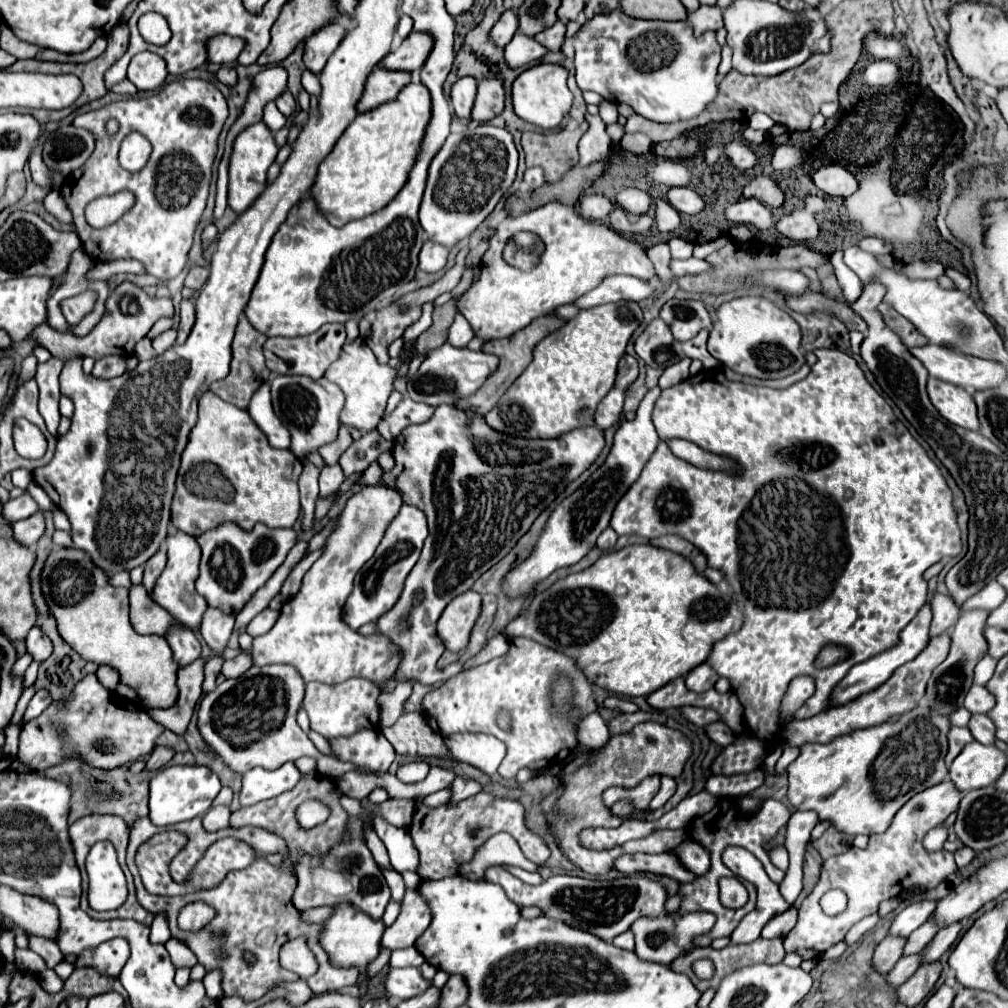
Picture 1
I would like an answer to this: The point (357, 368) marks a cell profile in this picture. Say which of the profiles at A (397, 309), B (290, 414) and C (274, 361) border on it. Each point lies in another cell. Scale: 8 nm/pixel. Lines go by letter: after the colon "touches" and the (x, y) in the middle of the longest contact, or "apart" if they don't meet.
A: touches (374, 353)
B: touches (342, 392)
C: touches (335, 360)

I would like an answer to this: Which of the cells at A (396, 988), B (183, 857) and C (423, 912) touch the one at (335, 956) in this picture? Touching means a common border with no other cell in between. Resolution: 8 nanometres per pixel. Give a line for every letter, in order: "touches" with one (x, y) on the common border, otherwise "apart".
A: apart
B: touches (328, 955)
C: touches (382, 936)

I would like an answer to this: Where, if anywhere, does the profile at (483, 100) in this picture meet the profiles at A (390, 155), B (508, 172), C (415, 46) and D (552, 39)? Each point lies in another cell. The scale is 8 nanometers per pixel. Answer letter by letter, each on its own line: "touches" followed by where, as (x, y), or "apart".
A: apart
B: touches (477, 124)
C: apart
D: apart

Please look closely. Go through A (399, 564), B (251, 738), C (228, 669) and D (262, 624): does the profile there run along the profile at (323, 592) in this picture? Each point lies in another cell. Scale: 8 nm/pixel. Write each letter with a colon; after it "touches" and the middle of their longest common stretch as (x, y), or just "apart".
A: touches (375, 550)
B: touches (284, 664)
C: touches (251, 657)
D: touches (270, 627)

